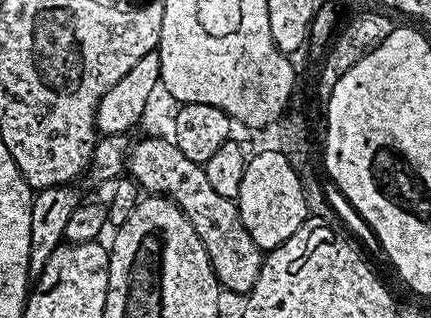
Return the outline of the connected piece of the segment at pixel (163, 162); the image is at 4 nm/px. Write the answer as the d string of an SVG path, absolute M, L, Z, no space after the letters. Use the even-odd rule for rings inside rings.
M168 138L165 139L141 139L138 143L134 142L130 146L127 152L128 178L132 179L142 192L149 195L160 195L171 200L187 217L187 221L191 221L191 229L195 229L195 233L199 233L199 241L203 241L203 245L207 249L213 272L217 280L220 281L222 288L228 294L230 291L231 294L238 295L238 297L248 295L259 277L263 252L259 249L259 245L255 245L255 241L251 241L251 233L247 233L247 229L243 229L243 221L239 217L236 202L215 193L211 181L207 181L204 166L195 161L190 161L184 153L179 153L176 143Z

